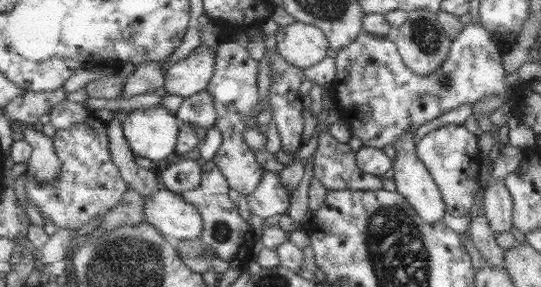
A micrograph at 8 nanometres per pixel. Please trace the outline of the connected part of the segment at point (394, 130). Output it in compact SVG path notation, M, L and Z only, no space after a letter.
M477 24L461 27L459 34L450 43L447 55L437 69L429 75L413 73L402 62L392 38L384 38L361 31L351 43L340 47L334 59L335 75L327 92L333 94L332 104L337 109L340 121L346 122L350 134L361 141L362 147L382 149L385 145L393 146L399 136L410 129L421 127L425 121L437 119L441 113L451 111L463 104L473 104L489 96L499 96L504 102L505 87L504 69L501 63L502 54L491 42L489 33Z

